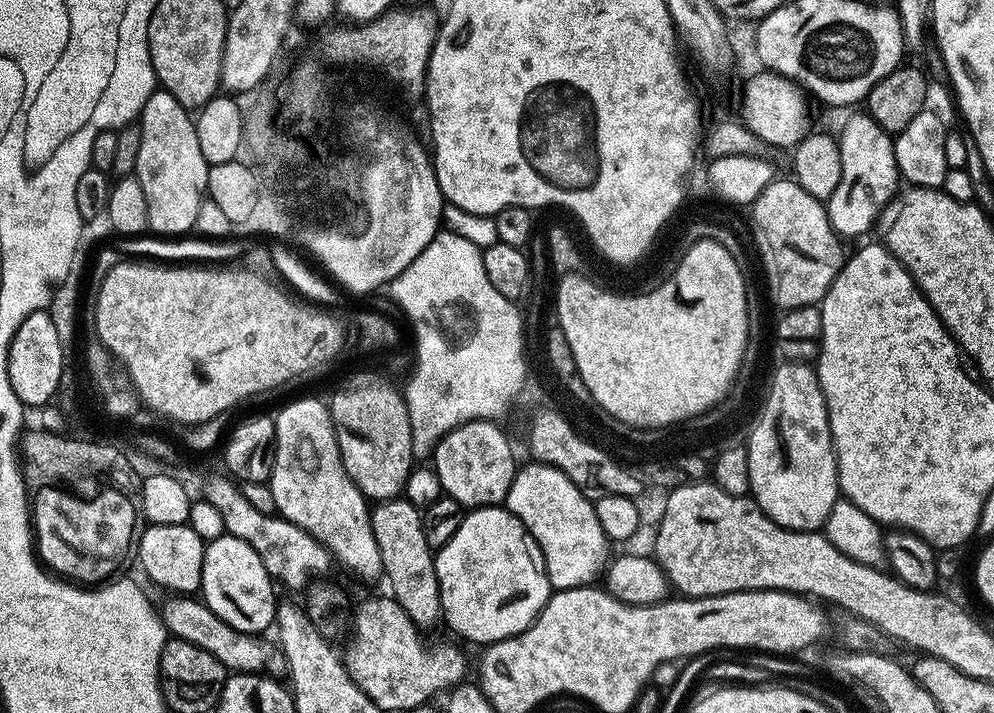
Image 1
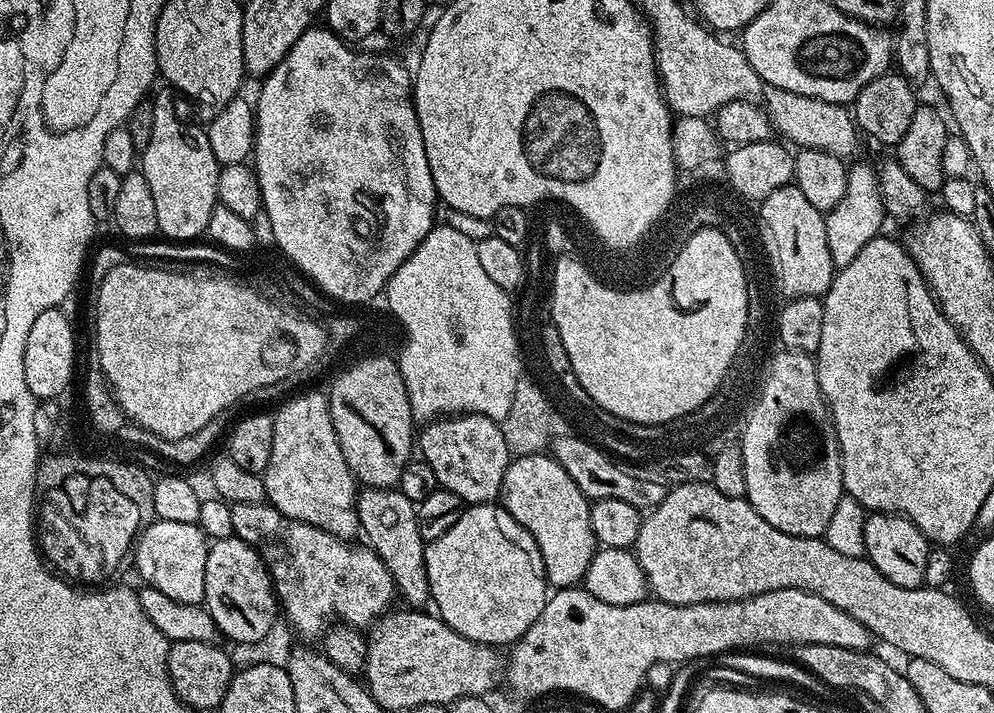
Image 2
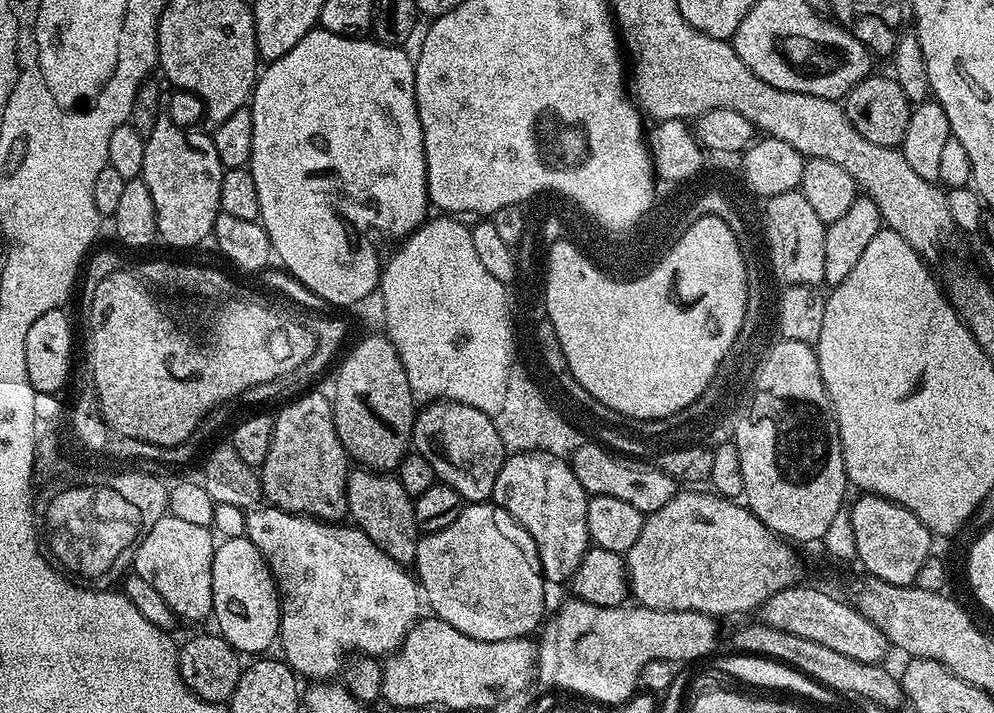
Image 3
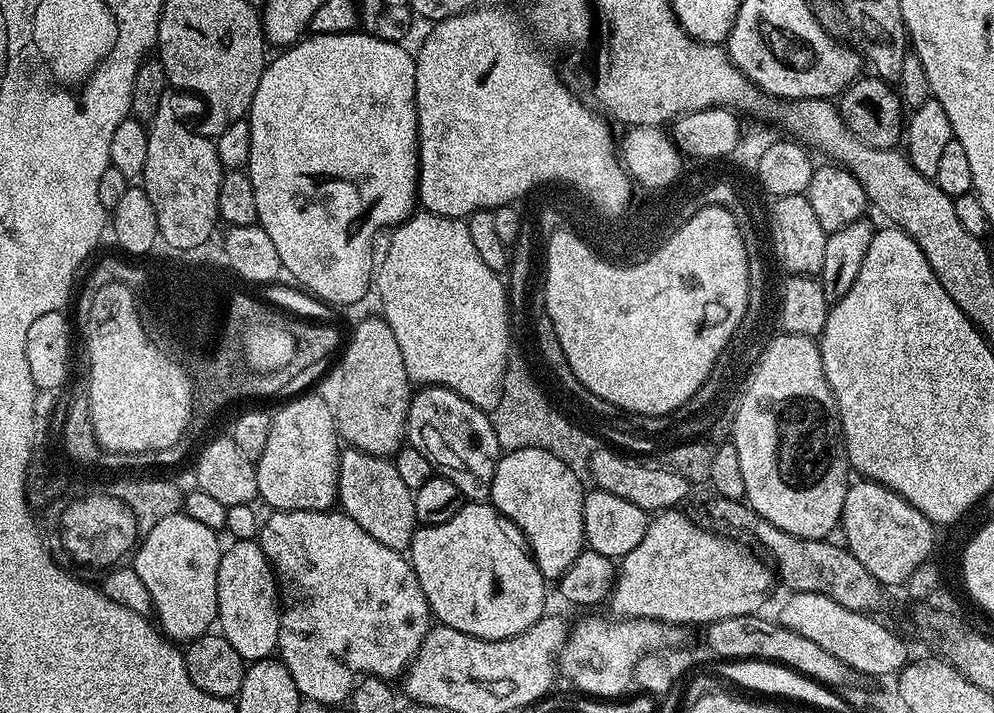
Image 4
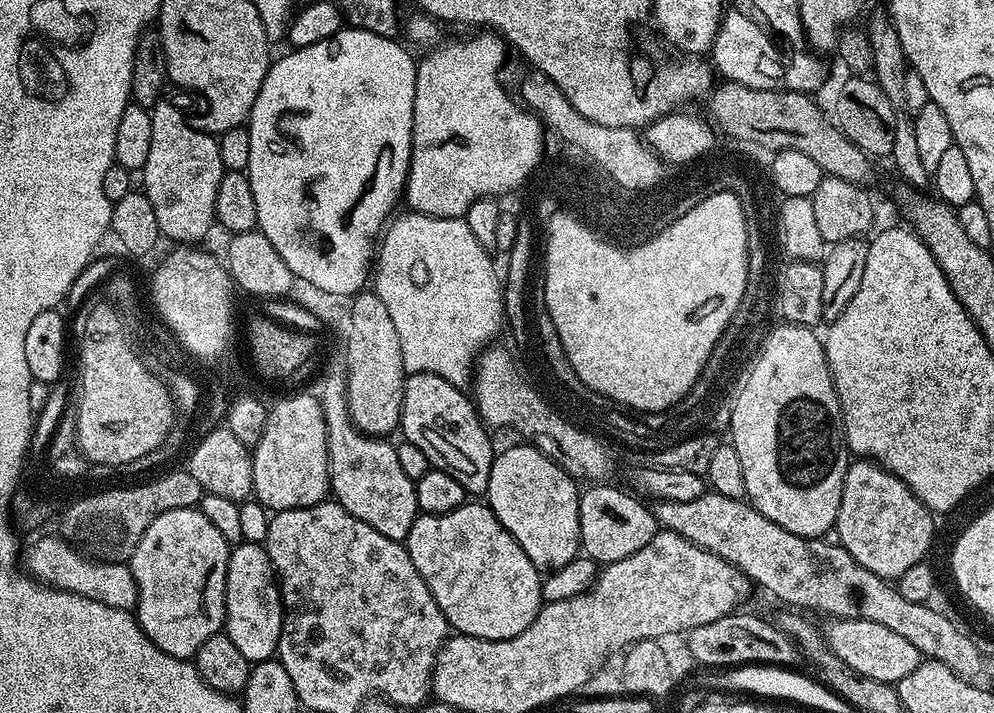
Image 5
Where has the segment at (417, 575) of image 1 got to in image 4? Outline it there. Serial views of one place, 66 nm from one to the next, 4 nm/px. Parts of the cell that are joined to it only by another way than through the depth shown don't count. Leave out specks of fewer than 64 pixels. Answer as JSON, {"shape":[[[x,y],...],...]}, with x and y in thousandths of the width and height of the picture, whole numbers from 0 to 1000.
{"shape":[[[350,626],[342,635],[340,654],[340,707],[349,724],[356,727],[372,755],[380,755],[384,766],[399,771],[414,767],[414,752],[421,739],[416,721],[415,686],[404,676],[393,644]]]}

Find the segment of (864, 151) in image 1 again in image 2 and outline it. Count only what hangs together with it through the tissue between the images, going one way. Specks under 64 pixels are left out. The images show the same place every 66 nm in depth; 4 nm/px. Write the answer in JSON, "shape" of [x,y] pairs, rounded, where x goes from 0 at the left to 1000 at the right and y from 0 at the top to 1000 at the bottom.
{"shape":[[[858,229],[853,237],[851,272],[847,272],[847,283],[843,283],[843,289],[836,292],[829,304],[831,341],[835,344],[835,362],[842,379],[855,373],[855,367],[863,362],[867,345],[886,330],[888,320],[885,318],[888,317],[889,309],[891,310],[891,299],[882,237]]]}

